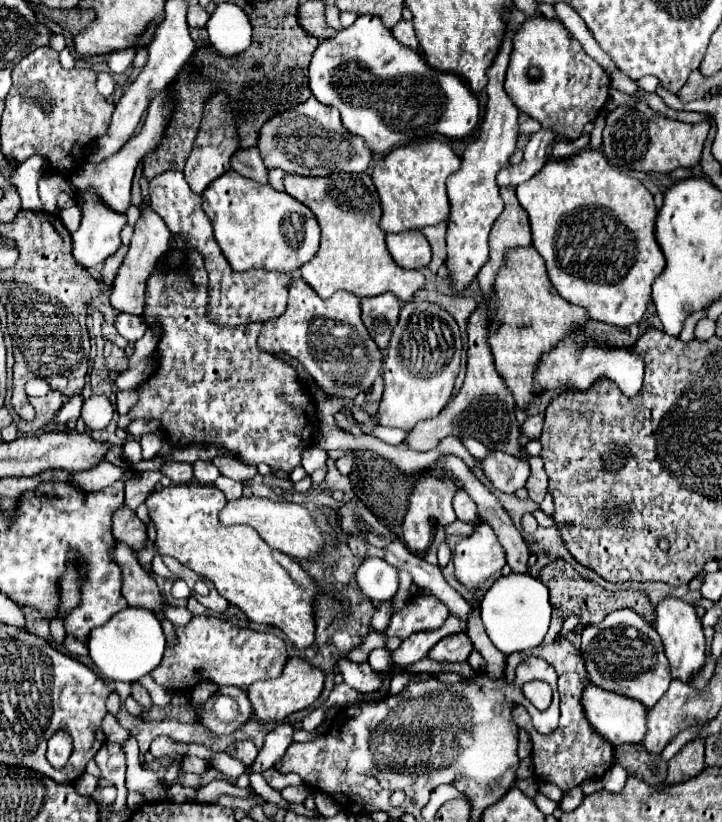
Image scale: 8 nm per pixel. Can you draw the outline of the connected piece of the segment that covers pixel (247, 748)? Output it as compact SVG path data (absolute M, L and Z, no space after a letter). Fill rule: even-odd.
M238 740L226 752L232 754L236 760L240 760L244 766L250 766L256 760L256 756L258 756L258 748L254 746L252 740ZM232 748L236 748L236 754L232 754Z

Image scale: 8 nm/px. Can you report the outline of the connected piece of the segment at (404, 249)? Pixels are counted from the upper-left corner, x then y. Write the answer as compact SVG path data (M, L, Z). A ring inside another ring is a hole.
M408 230L400 234L386 234L386 246L400 268L426 268L430 264L428 240L420 230Z

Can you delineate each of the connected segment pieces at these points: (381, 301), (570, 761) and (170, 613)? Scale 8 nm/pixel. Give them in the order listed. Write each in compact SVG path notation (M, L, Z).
M386 292L380 296L360 300L360 308L364 326L368 328L368 332L372 332L370 336L378 344L380 352L384 352L388 348L390 334L398 322L400 302L396 300L396 296L392 296L392 292Z
M566 640L558 642L558 644L548 644L548 646L536 646L528 652L516 652L510 654L506 658L506 682L514 682L514 670L516 666L528 658L528 656L536 656L536 658L544 658L546 662L550 662L558 674L558 684L560 684L560 724L556 728L554 734L550 736L530 736L532 738L532 760L534 760L534 774L540 782L550 782L556 784L560 790L568 792L576 786L580 786L586 778L592 776L604 776L604 772L612 766L612 758L614 758L614 748L612 744L608 744L608 740L596 736L596 732L592 730L592 726L588 724L588 720L584 718L584 710L580 704L580 694L582 688L590 682L586 668L584 668L584 660L580 656L580 652Z
M170 606L164 614L176 628L184 628L184 624L188 624L188 620L192 618L192 614L188 612L188 608L178 608L178 606Z

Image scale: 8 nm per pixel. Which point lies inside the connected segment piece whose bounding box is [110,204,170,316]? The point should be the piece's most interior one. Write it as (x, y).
(150, 241)

